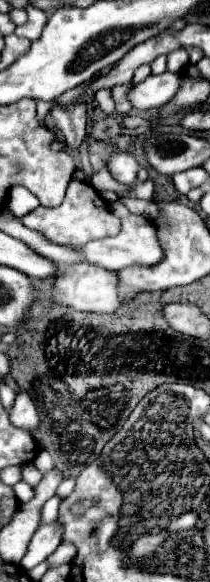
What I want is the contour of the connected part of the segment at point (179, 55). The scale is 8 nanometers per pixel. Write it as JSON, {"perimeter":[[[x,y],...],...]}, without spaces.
{"perimeter":[[[175,50],[167,56],[167,70],[169,72],[175,72],[175,74],[181,74],[189,64],[189,54],[185,50]]]}

